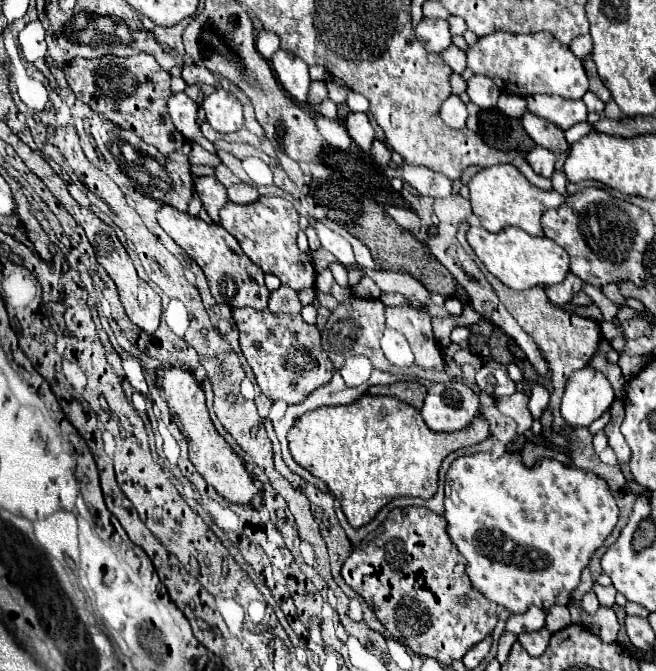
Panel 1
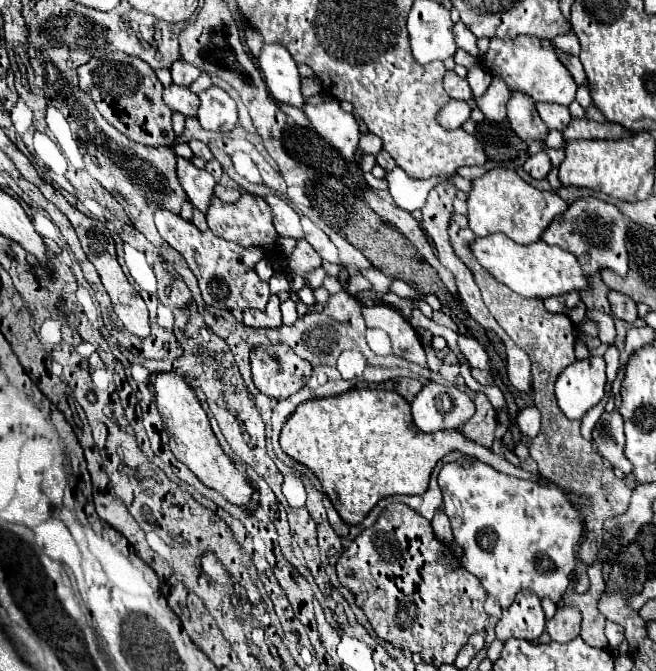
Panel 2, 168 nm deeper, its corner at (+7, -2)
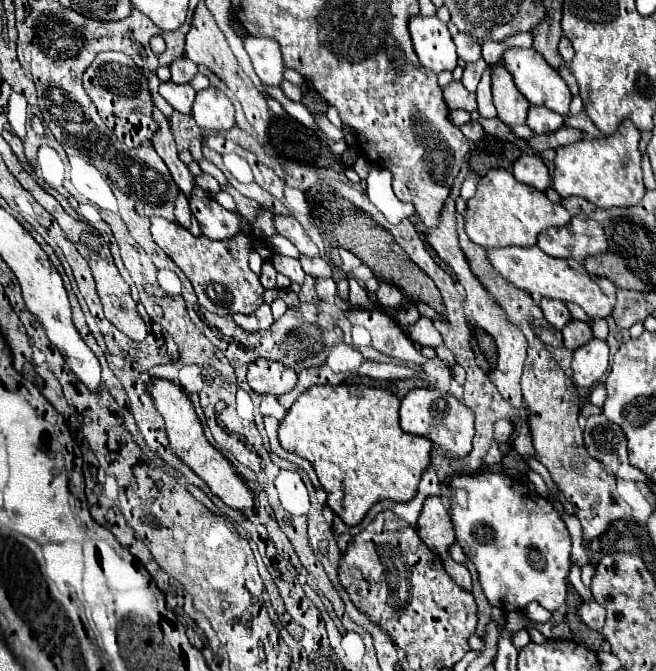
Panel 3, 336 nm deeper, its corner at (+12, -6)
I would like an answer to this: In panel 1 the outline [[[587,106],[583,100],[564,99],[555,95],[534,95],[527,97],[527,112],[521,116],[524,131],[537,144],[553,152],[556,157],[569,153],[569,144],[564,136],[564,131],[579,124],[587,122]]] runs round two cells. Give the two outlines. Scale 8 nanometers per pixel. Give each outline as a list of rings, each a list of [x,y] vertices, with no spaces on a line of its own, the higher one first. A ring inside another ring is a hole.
[[[534,95],[527,97],[527,111],[553,122],[563,131],[574,124],[587,122],[587,106],[582,99],[570,100],[555,95]]]
[[[527,111],[521,116],[521,124],[537,146],[553,152],[556,157],[569,153],[569,144],[564,136],[564,131],[553,122]]]

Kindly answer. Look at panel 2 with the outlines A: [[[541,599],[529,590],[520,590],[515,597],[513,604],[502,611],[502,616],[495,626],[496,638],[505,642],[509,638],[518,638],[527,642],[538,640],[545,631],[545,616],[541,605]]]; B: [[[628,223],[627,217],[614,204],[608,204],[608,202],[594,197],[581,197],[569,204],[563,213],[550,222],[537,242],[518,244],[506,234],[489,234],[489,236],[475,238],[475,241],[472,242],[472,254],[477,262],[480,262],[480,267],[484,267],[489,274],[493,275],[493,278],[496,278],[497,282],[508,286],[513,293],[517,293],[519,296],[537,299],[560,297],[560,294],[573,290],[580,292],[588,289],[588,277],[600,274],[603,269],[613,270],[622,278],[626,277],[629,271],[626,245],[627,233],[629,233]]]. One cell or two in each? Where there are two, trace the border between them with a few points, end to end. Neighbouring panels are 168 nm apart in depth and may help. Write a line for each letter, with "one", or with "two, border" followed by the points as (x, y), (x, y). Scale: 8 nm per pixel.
A: one
B: two, border (540, 239), (566, 249), (588, 276)

